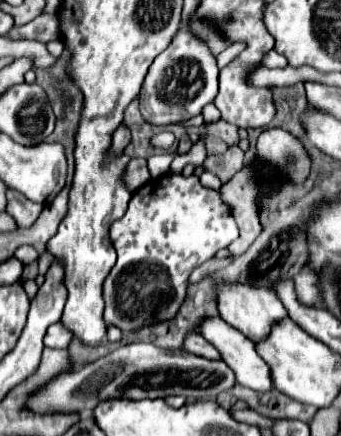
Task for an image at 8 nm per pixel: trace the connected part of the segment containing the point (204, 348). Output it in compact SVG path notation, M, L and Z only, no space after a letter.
M190 335L186 337L186 345L184 345L186 351L192 351L194 355L202 355L210 361L220 361L222 355L218 349L214 349L214 345L210 341L206 341L202 335Z

